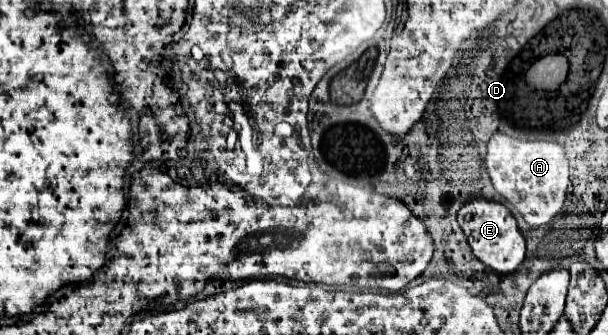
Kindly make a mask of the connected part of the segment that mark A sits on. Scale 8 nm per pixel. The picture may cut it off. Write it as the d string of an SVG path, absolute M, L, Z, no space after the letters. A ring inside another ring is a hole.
M494 134L488 142L486 168L496 192L522 214L528 226L544 226L564 208L568 188L568 158L558 144Z

